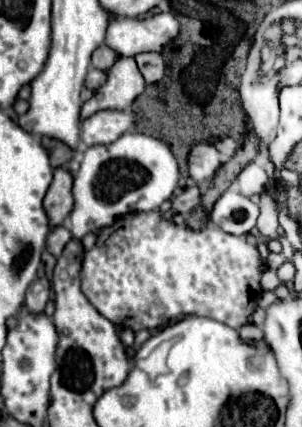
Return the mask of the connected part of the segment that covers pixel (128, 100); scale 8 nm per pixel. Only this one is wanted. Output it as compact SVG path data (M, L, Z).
M117 59L113 67L107 69L107 81L95 89L93 97L83 103L81 117L89 117L97 111L117 109L125 111L141 93L145 91L145 79L139 73L135 59Z

